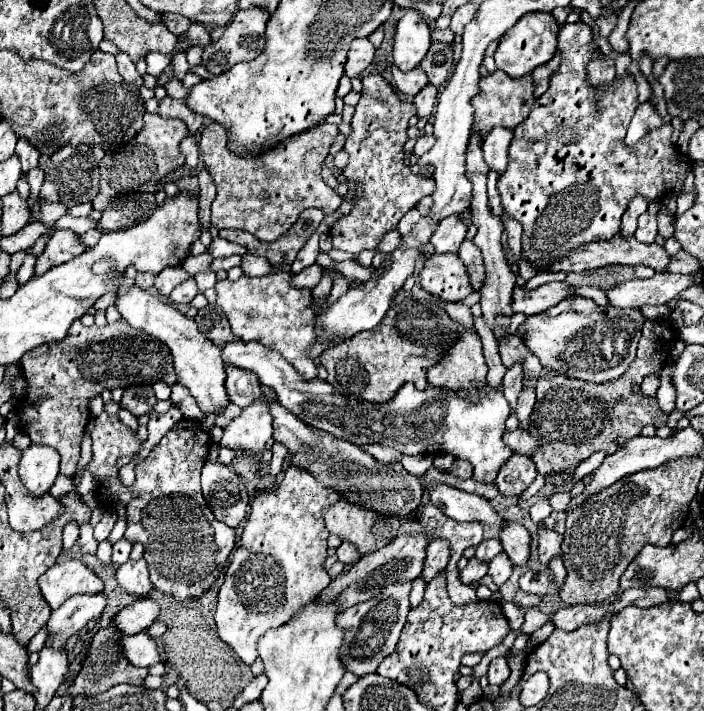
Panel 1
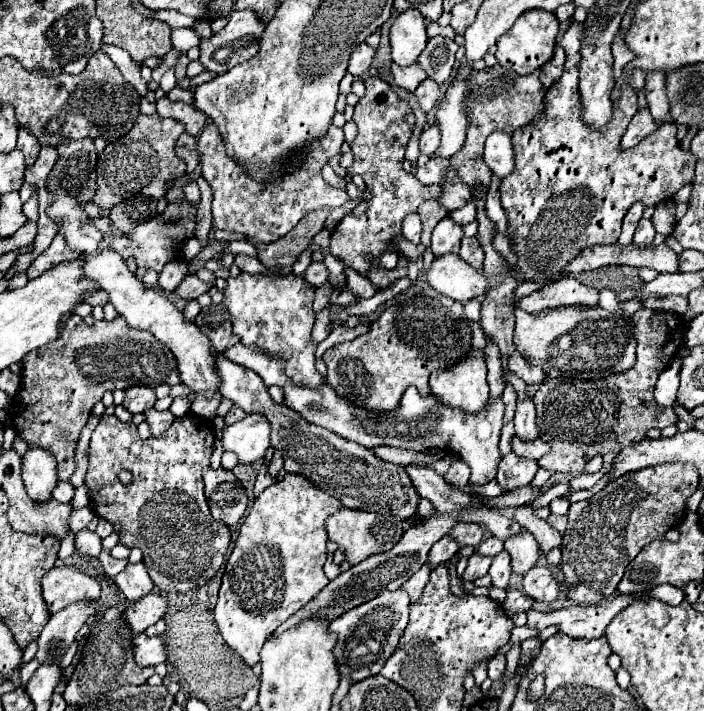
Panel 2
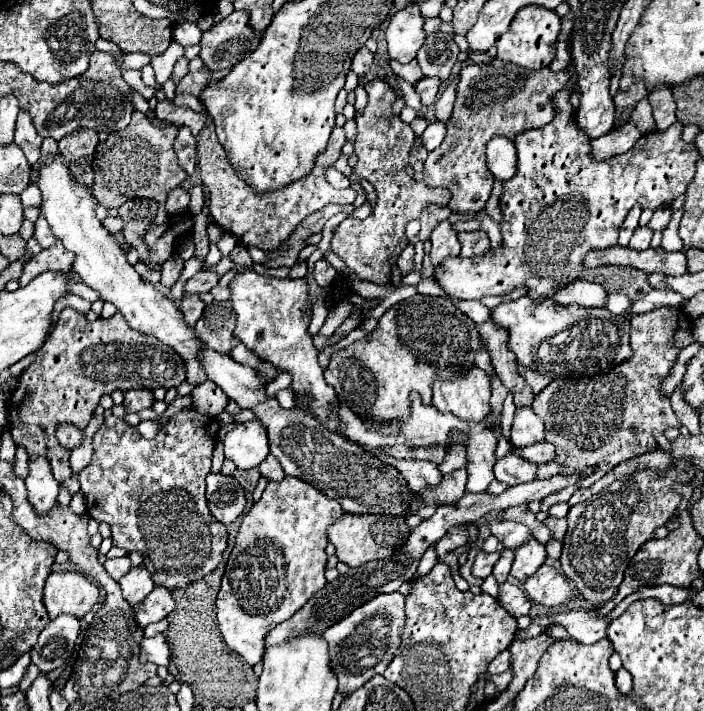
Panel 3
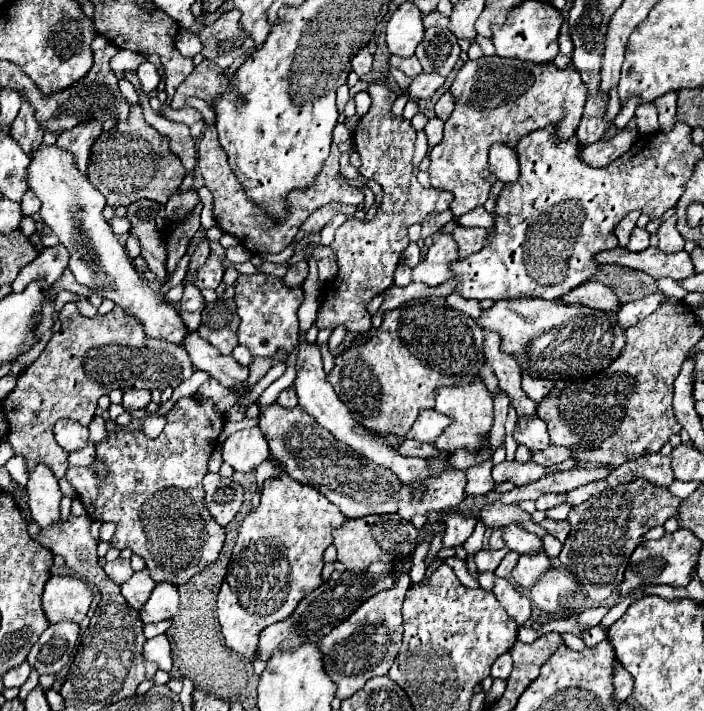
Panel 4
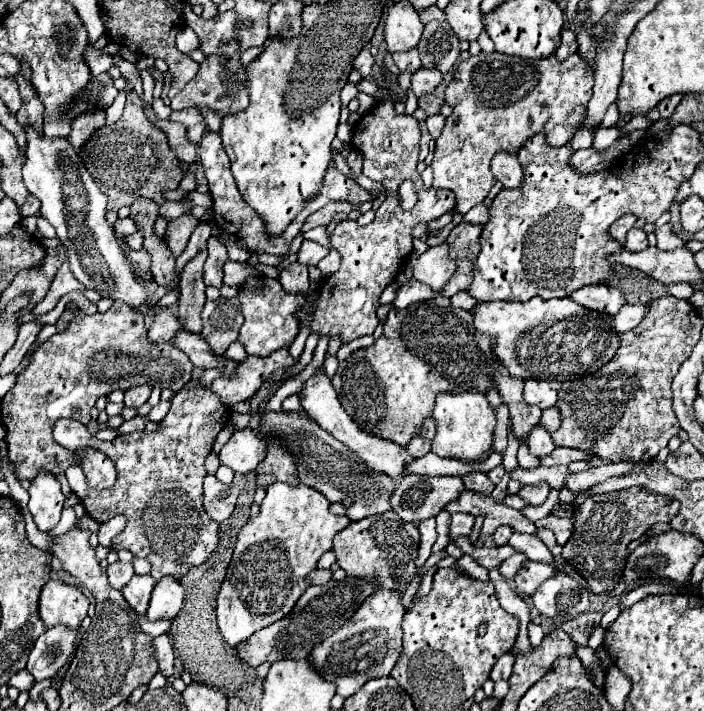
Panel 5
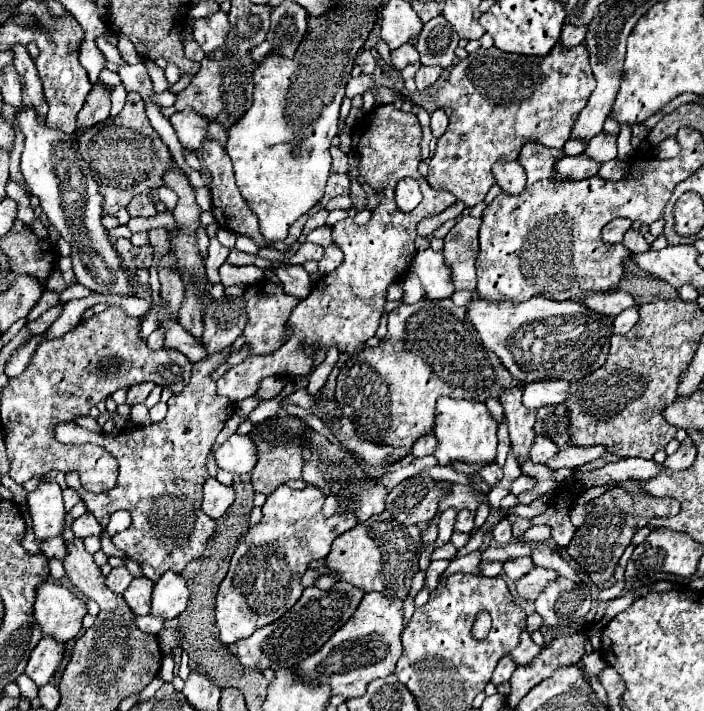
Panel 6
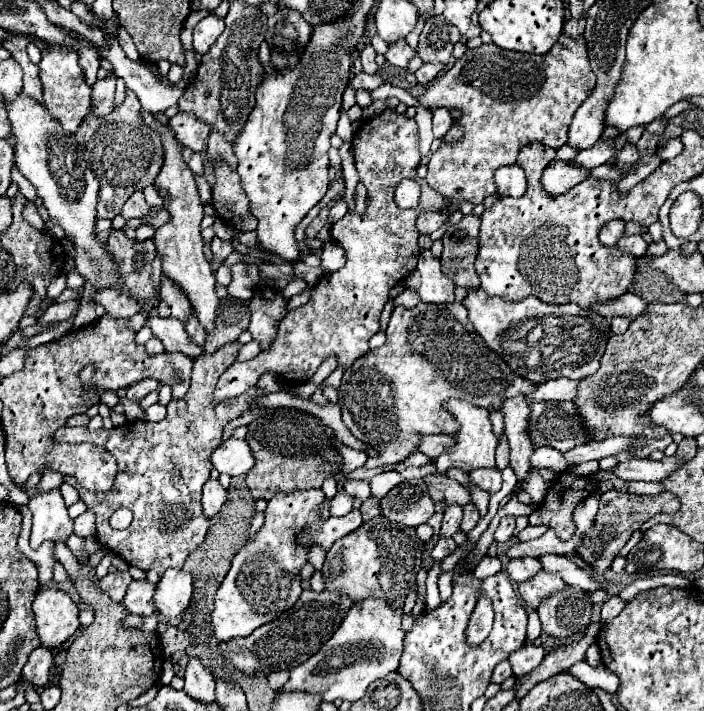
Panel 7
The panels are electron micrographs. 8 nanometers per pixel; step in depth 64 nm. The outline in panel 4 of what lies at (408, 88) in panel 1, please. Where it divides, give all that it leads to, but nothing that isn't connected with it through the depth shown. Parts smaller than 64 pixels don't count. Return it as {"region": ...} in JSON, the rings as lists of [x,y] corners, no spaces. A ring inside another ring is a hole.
{"region":[[[392,56],[392,58],[390,58],[390,64],[392,64],[394,68],[398,68],[398,70],[402,70],[408,78],[414,78],[414,76],[418,76],[418,74],[422,72],[422,66],[420,66],[420,62],[418,62],[416,56],[412,56],[412,58],[408,58],[408,60],[400,60],[398,56]]]}

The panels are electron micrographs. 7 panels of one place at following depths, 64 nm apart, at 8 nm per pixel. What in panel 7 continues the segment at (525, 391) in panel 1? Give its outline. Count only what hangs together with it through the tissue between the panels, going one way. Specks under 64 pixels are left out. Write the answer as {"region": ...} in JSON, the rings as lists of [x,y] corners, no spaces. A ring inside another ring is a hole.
{"region":[[[552,446],[534,448],[530,462],[536,468],[552,468],[556,474],[560,474],[560,472],[564,472],[564,468],[568,468],[568,464],[564,464],[562,452],[556,452]]]}

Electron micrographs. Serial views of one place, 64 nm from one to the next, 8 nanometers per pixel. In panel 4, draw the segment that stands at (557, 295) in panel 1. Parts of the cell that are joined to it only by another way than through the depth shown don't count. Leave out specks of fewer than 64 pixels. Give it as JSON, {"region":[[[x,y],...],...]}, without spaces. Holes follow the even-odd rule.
{"region":[[[592,280],[572,288],[560,300],[564,300],[566,304],[582,304],[582,306],[596,308],[596,310],[616,310],[618,308],[616,294],[608,286],[600,282],[592,282]]]}

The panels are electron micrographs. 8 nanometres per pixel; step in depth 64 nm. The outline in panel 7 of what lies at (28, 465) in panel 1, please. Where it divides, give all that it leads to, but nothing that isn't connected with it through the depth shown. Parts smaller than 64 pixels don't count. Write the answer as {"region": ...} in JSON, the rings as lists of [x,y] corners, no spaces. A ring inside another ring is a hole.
{"region":[[[58,488],[32,496],[28,508],[34,520],[32,538],[30,538],[32,548],[38,548],[46,540],[64,542],[72,534],[74,522],[66,512],[66,504]]]}

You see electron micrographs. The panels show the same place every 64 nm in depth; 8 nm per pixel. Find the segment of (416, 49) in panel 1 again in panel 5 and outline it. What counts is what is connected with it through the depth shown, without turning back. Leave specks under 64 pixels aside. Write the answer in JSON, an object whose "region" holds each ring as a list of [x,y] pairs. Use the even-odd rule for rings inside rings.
{"region":[[[396,2],[386,16],[384,40],[388,52],[406,52],[418,46],[424,24],[418,18],[418,12],[408,2]]]}

